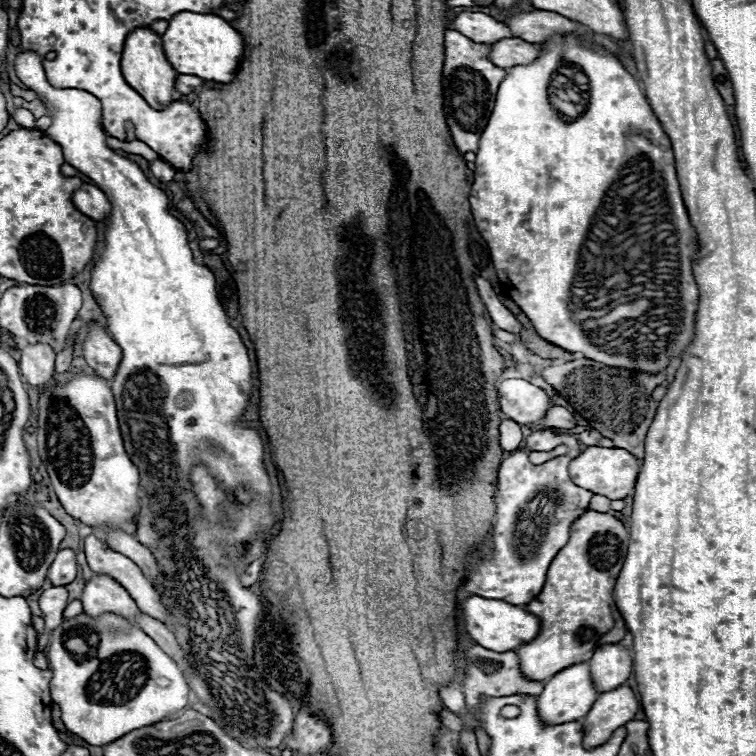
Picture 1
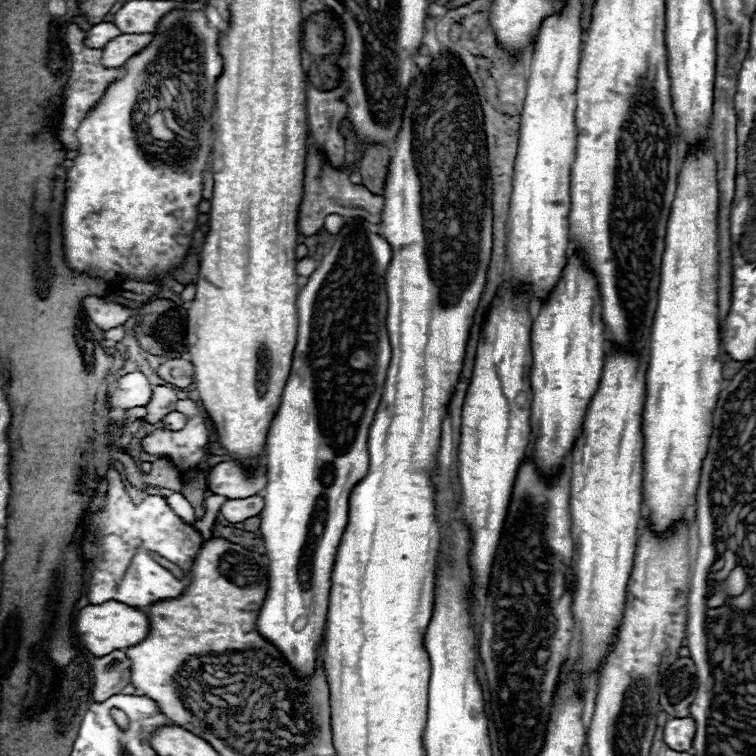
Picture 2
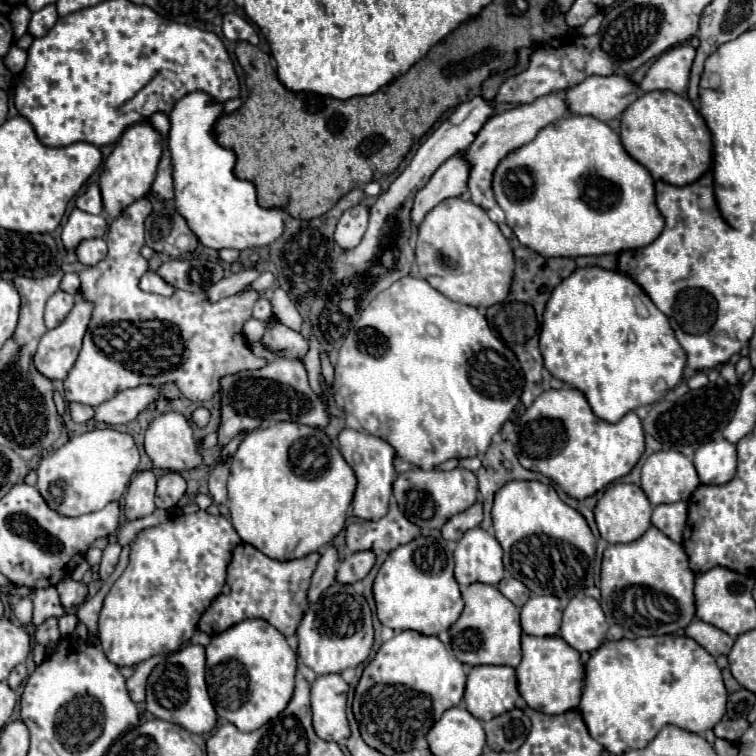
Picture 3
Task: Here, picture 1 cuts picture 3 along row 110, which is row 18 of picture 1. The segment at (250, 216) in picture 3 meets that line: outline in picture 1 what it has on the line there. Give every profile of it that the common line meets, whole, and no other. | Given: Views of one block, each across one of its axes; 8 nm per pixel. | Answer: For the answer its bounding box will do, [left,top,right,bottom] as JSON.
[162,12,242,84]

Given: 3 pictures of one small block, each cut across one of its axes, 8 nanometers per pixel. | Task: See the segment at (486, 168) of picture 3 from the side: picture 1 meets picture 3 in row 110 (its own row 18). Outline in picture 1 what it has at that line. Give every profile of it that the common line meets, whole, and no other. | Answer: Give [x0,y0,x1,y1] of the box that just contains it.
[504,10,582,44]

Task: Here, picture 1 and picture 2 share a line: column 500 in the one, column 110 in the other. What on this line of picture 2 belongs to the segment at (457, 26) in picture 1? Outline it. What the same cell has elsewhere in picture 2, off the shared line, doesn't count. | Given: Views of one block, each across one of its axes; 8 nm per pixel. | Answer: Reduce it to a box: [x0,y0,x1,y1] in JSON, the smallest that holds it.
[84,22,122,48]

